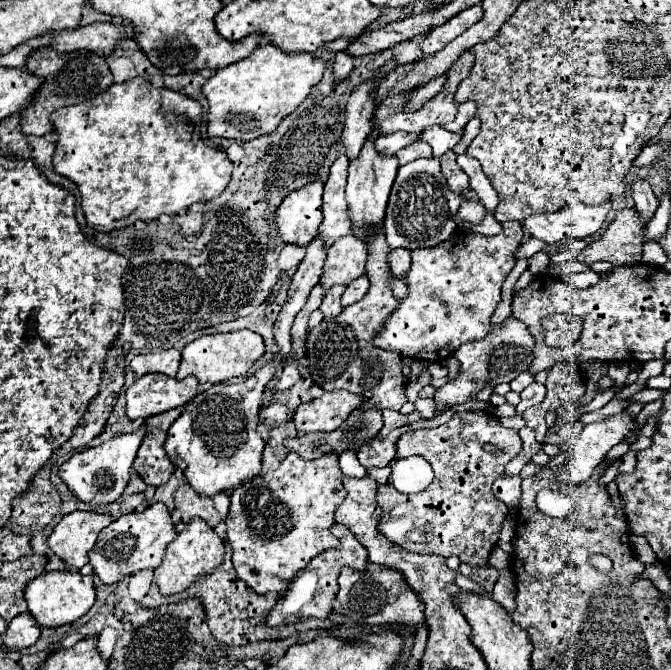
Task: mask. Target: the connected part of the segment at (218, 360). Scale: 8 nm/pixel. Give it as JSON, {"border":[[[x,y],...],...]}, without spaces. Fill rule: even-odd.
{"border":[[[238,330],[238,332],[230,332],[230,334],[208,334],[208,336],[202,336],[202,338],[190,342],[188,346],[184,346],[182,362],[180,362],[176,378],[184,380],[186,376],[192,374],[198,378],[198,382],[218,384],[218,382],[224,382],[234,376],[244,376],[262,354],[264,354],[264,342],[262,342],[260,334],[256,334],[252,330]]]}

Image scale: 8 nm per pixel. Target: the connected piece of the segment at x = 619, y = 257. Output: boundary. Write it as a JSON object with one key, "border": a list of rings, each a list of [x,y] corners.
{"border":[[[624,210],[616,216],[616,220],[608,226],[600,240],[588,244],[582,252],[564,250],[550,256],[550,266],[568,262],[570,258],[580,260],[582,264],[590,266],[598,260],[612,262],[614,266],[632,266],[642,262],[642,244],[646,238],[642,236],[644,224],[636,218],[636,210]]]}

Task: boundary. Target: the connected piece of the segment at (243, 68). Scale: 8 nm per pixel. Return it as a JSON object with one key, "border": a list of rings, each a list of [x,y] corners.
{"border":[[[258,46],[250,56],[236,64],[216,70],[202,94],[208,100],[208,136],[232,140],[254,140],[276,130],[280,120],[294,112],[324,74],[324,60],[312,54],[284,54],[278,46]]]}

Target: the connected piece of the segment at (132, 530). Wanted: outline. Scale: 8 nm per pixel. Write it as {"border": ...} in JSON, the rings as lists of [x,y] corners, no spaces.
{"border":[[[162,502],[150,504],[142,512],[130,512],[114,520],[100,532],[96,546],[90,550],[90,564],[94,566],[96,576],[104,584],[116,584],[124,576],[132,576],[140,570],[156,570],[164,558],[168,542],[176,538],[176,524],[168,508]]]}

